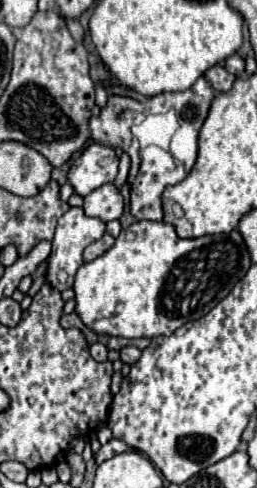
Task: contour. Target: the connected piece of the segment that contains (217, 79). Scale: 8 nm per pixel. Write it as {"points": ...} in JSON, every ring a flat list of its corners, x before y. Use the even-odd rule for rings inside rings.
{"points":[[223,64,211,66,211,68,205,72,205,78,207,78,207,80,213,84,213,88,219,90,219,92,227,92,227,90,233,86,233,82,235,82,235,76,231,76,231,72,227,72,227,70,223,68]]}

